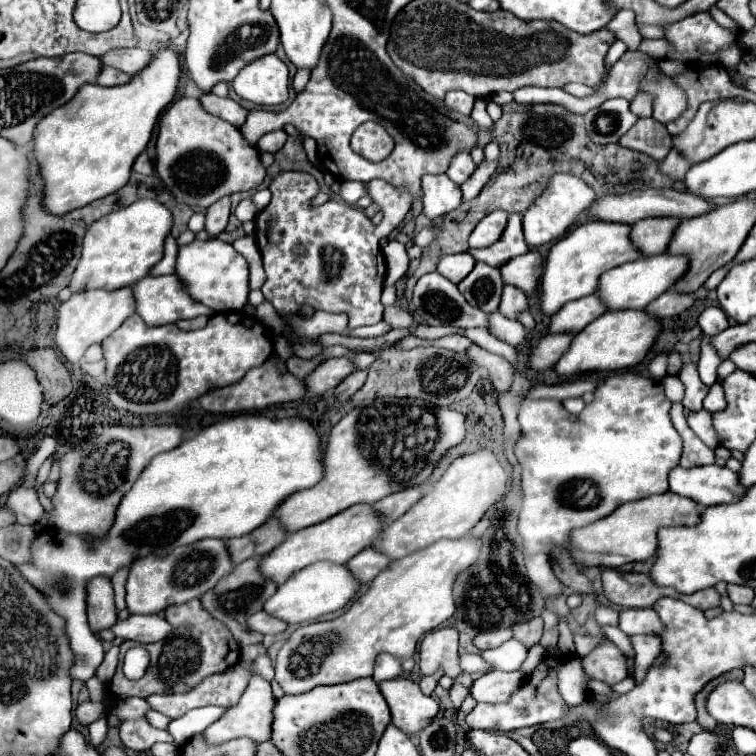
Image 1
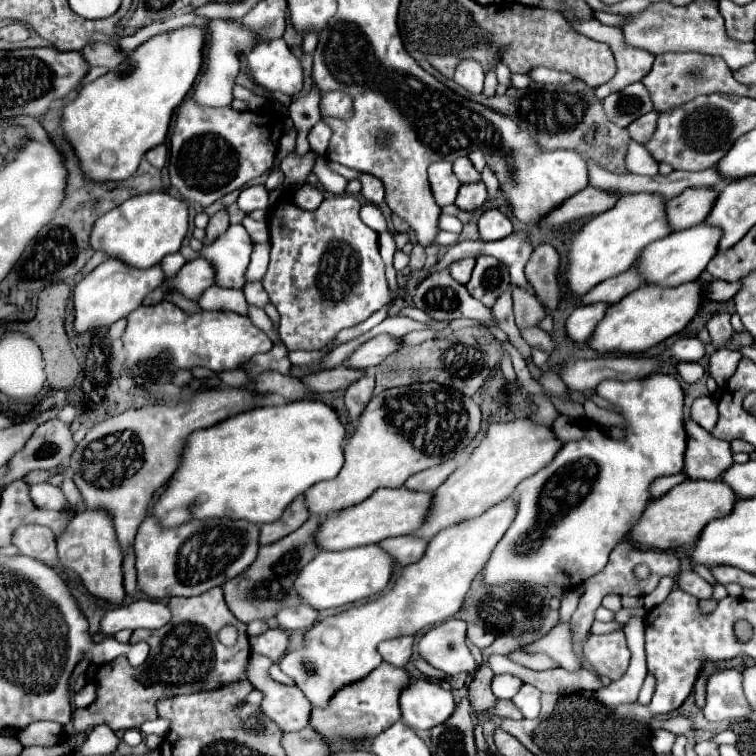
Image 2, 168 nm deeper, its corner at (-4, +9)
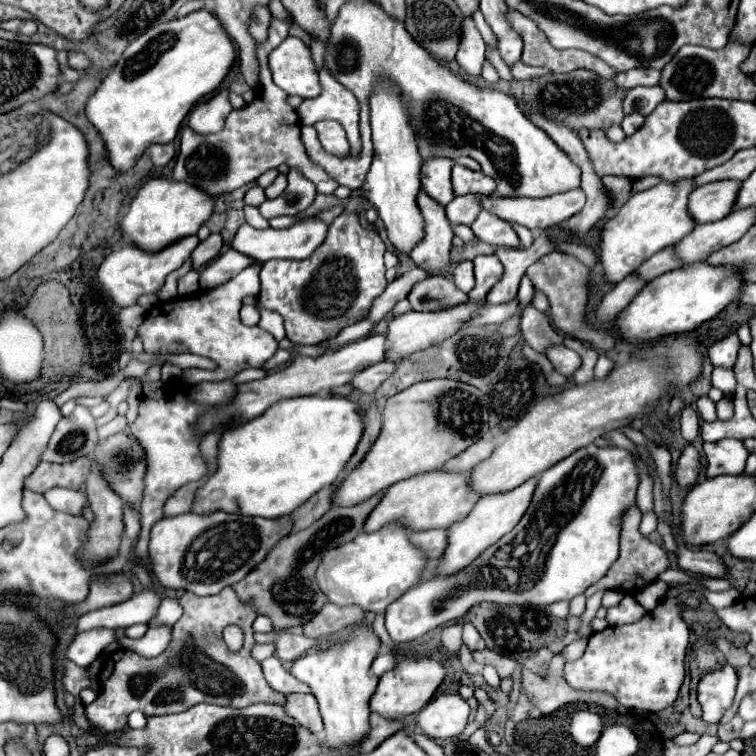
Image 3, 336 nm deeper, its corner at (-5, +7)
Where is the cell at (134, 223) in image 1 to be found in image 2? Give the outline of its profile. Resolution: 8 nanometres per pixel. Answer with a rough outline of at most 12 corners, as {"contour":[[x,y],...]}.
{"contour":[[127,199],[95,221],[91,247],[147,269],[177,253],[187,201]]}

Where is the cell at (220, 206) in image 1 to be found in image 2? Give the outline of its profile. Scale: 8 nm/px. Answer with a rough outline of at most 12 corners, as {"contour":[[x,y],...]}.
{"contour":[[225,211],[213,215],[203,243],[215,241],[229,227]]}

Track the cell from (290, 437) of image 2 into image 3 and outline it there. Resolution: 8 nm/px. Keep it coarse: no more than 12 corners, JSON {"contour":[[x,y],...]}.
{"contour":[[294,397],[220,435],[192,513],[278,519],[362,437],[344,397]]}

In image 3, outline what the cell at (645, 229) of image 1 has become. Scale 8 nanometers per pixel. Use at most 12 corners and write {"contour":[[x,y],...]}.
{"contour":[[738,181],[696,187],[688,211],[696,223],[724,219]]}

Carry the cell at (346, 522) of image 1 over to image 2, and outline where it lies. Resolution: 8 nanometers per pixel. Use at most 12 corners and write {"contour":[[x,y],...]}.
{"contour":[[377,489],[329,515],[321,549],[351,549],[415,533],[433,491]]}

